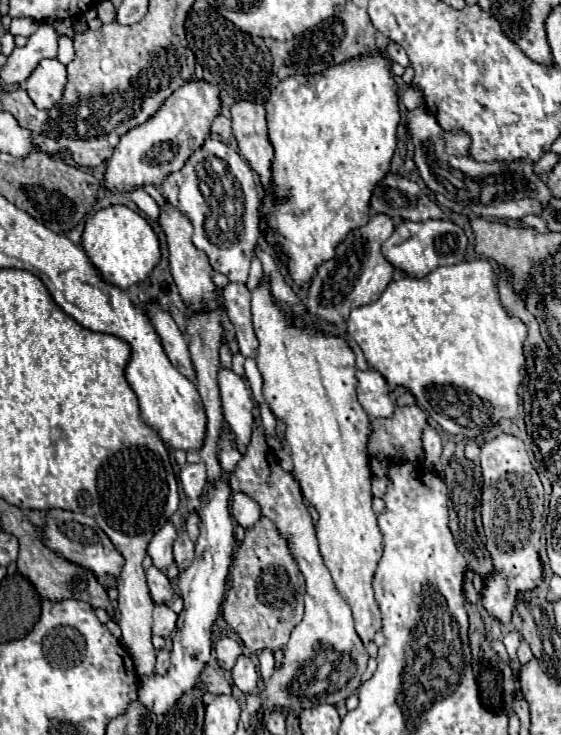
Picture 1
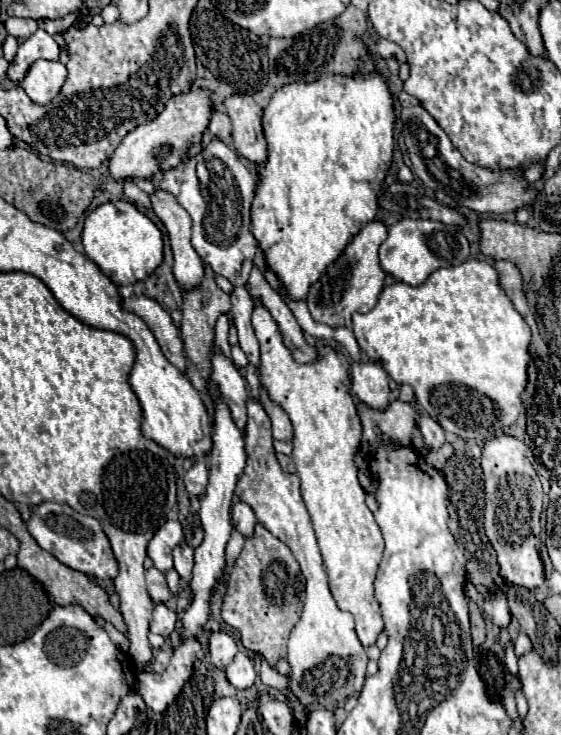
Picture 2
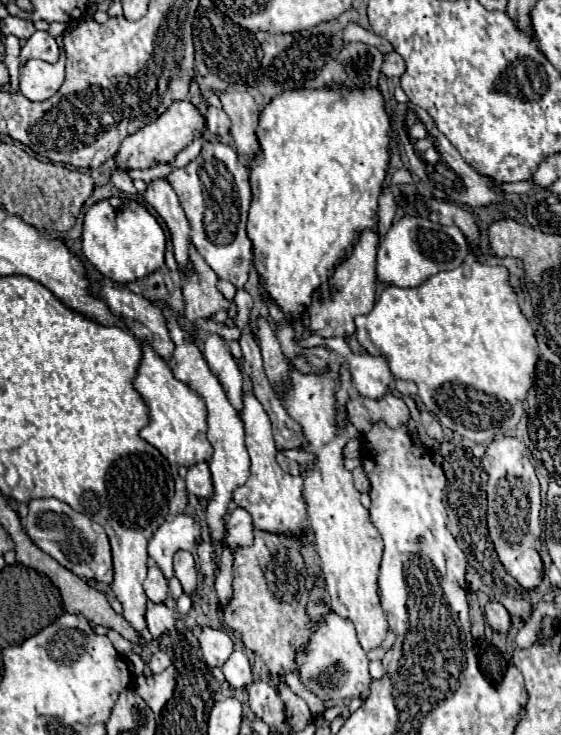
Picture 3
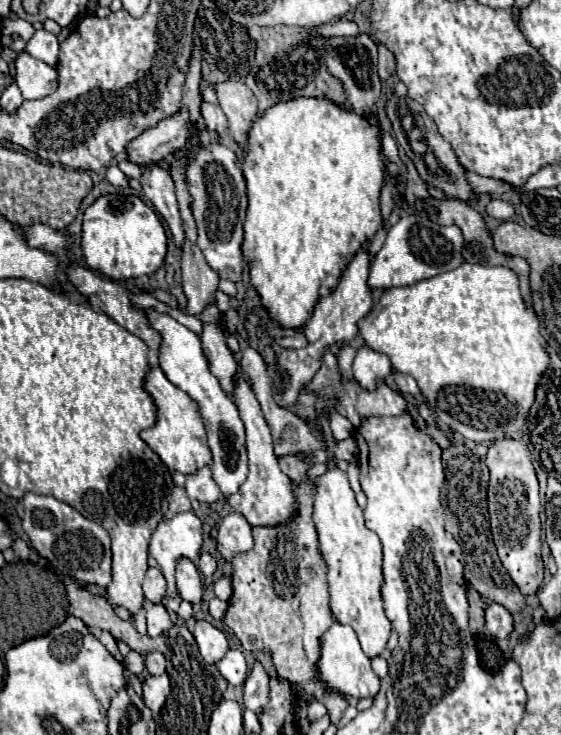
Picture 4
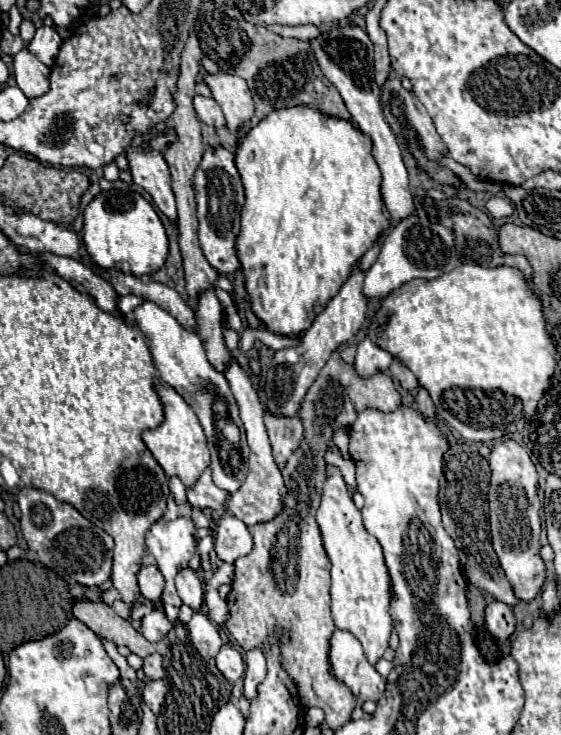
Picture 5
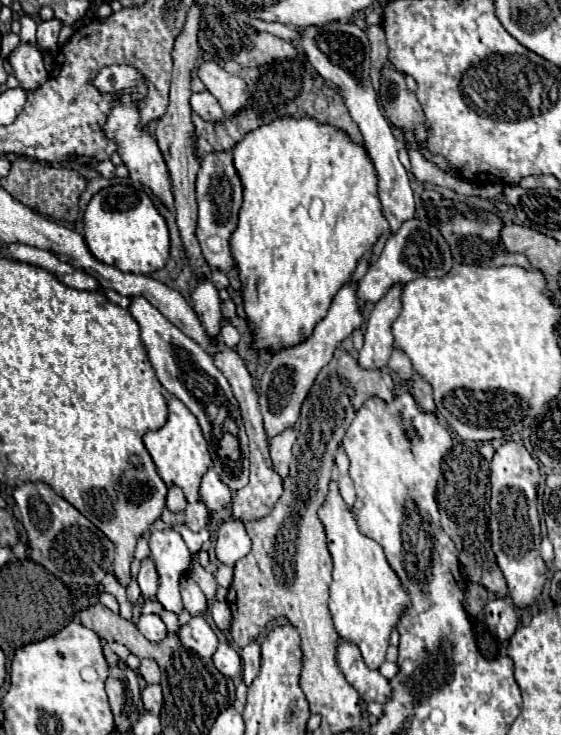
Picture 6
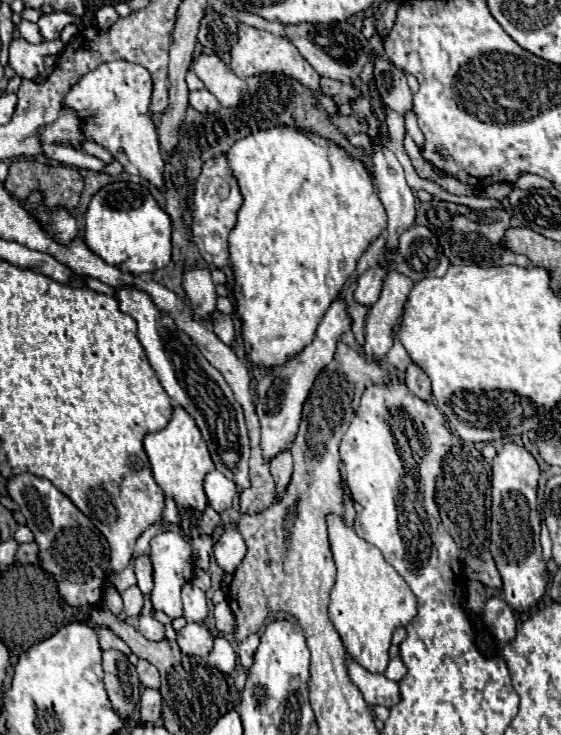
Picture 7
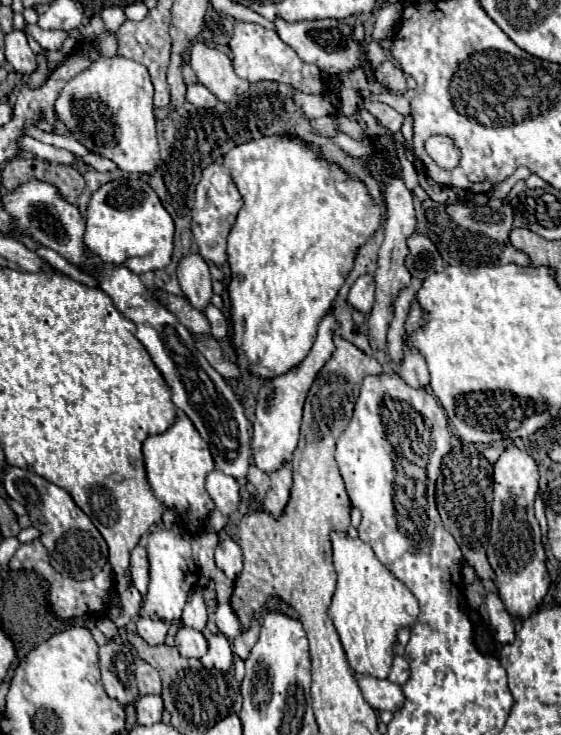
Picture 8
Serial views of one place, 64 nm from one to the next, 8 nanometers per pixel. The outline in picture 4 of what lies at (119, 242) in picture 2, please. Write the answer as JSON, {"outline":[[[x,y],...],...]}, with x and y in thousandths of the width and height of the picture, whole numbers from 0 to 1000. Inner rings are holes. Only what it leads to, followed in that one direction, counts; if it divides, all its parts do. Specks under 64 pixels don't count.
{"outline":[[[193,264],[178,267],[150,288],[146,343],[157,362],[196,381],[217,384],[257,373],[267,376],[292,359],[296,316],[271,283],[264,283],[246,267]]]}

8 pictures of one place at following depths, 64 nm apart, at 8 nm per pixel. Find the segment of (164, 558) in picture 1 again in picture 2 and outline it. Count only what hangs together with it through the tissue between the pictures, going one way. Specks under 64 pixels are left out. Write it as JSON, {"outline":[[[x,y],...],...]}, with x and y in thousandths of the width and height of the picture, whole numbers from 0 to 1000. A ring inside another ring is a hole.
{"outline":[[[299,707],[267,735],[264,756],[275,762],[275,770],[285,778],[299,778],[307,773],[307,748],[328,735],[328,721],[317,707]]]}

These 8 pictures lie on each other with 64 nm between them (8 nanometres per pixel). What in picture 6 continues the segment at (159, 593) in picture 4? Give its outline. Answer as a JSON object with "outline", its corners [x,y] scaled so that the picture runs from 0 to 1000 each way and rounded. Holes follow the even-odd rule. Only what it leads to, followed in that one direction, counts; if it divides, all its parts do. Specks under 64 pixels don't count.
{"outline":[[[260,759],[253,765],[253,773],[246,778],[246,797],[253,803],[253,811],[257,814],[278,814],[278,803],[282,803],[282,778],[278,778],[278,770],[267,759]]]}

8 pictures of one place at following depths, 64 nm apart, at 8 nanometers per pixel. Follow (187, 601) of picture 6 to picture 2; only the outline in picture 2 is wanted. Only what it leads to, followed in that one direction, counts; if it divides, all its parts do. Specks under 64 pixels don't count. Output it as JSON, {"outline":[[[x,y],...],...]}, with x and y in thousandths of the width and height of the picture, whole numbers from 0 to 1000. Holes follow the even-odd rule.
{"outline":[[[324,737],[321,743],[314,743],[314,748],[307,754],[310,754],[310,773],[314,773],[314,778],[321,781],[321,786],[328,792],[335,792],[339,781],[342,781],[342,770],[346,770],[346,748],[342,748],[342,743]]]}

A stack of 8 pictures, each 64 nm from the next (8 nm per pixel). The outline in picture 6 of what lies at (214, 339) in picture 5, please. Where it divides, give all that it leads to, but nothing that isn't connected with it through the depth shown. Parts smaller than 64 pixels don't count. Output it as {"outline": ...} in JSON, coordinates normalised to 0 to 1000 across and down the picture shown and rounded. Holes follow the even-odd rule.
{"outline":[[[353,381],[342,397],[342,411],[346,424],[353,427],[364,449],[371,449],[371,457],[389,460],[396,430],[392,430],[392,405],[381,386],[374,381]]]}

